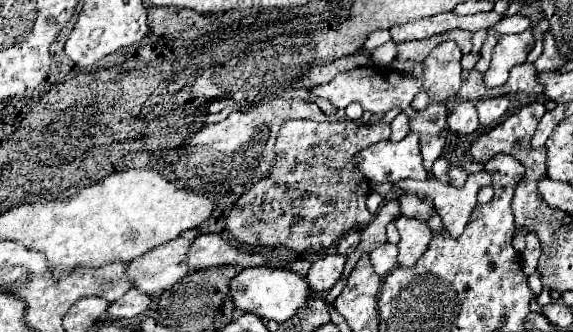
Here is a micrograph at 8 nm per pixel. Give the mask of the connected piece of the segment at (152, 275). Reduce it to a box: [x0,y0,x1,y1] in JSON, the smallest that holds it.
[127,231,199,295]

